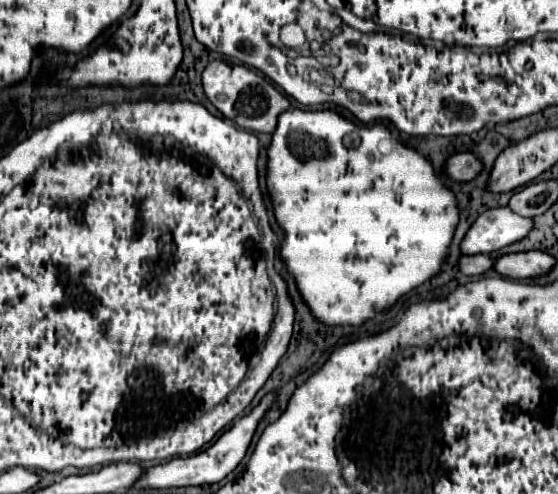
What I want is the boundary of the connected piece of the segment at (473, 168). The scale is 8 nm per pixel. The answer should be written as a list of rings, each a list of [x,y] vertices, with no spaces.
[[[471,152],[453,154],[447,160],[447,174],[457,182],[469,182],[469,180],[477,178],[481,174],[481,170],[483,170],[481,160]]]

